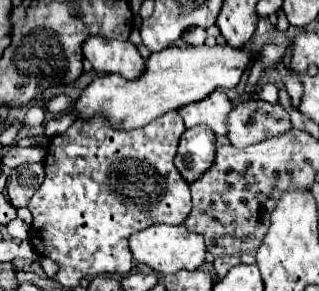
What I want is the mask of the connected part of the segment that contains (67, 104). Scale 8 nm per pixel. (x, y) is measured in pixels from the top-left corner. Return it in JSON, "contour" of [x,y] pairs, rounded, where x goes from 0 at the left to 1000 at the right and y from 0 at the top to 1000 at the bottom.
{"contour":[[[176,326],[176,333],[163,333],[163,340],[150,347],[144,381],[163,388],[163,395],[188,395],[188,388],[213,381],[219,368],[226,368],[226,340],[219,340],[219,333],[207,333],[207,326]]]}

